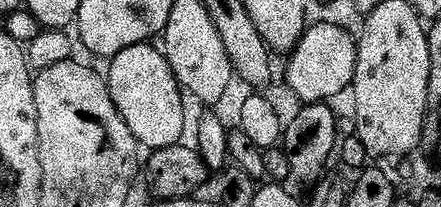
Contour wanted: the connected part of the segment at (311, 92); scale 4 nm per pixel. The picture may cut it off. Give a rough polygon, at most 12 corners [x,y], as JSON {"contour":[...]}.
{"contour":[[323,22],[291,52],[289,87],[320,105],[353,86],[358,39]]}

